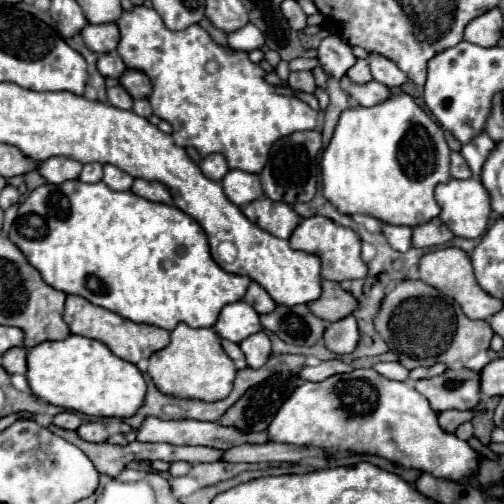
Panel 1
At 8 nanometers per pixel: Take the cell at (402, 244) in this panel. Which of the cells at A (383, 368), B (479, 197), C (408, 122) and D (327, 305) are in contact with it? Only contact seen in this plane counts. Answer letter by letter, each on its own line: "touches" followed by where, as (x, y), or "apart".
A: apart
B: apart
C: touches (397, 224)
D: apart

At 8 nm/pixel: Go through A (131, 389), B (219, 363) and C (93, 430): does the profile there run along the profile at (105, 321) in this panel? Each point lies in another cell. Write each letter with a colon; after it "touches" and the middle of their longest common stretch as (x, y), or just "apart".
A: touches (106, 345)
B: touches (161, 347)
C: apart

